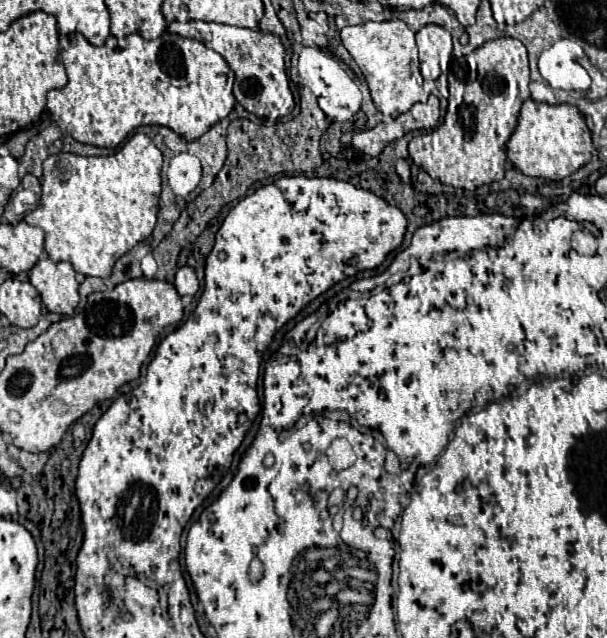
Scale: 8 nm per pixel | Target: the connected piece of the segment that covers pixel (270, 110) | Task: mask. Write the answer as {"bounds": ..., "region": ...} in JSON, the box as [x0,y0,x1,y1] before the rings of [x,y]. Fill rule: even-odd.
{"bounds":[167,22,295,120],"region":[[[171,22],[167,30],[183,38],[195,38],[227,60],[229,68],[235,72],[233,96],[247,112],[265,120],[277,120],[293,112],[295,100],[289,90],[289,80],[285,72],[285,48],[279,36],[217,22]]]}

